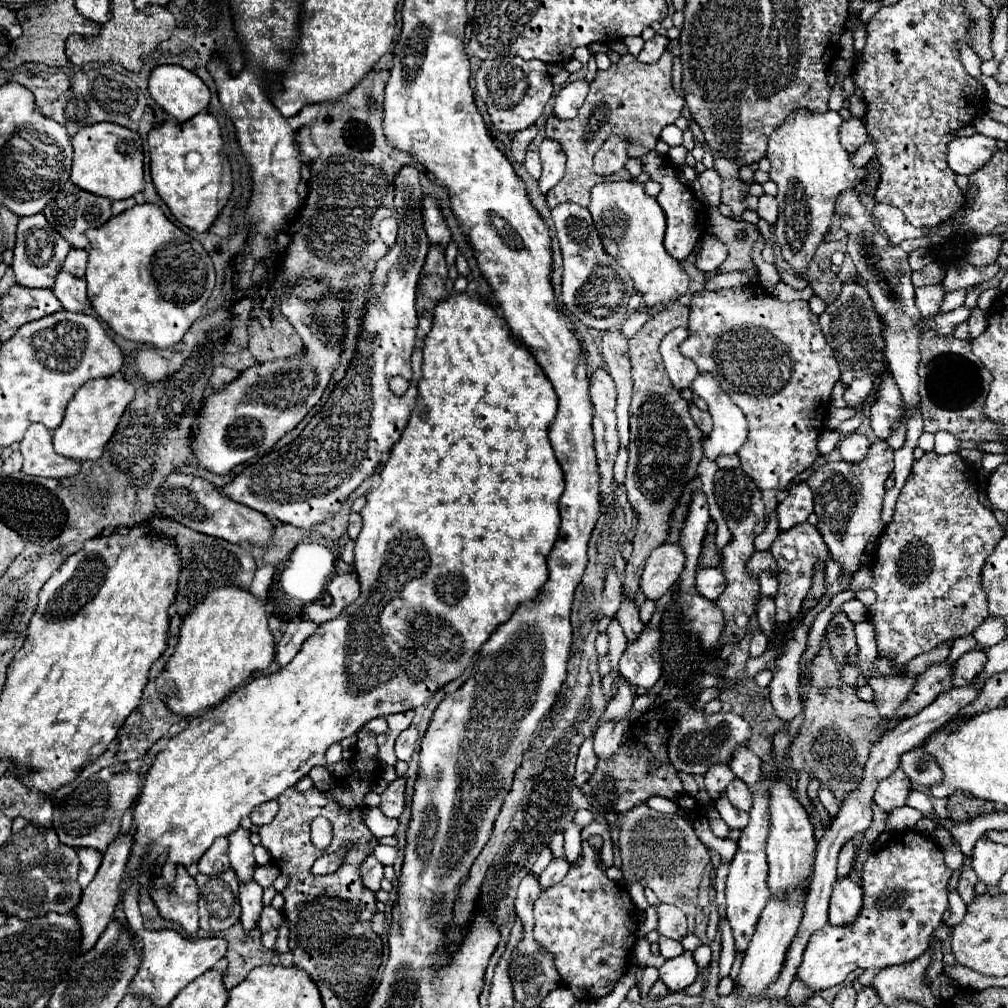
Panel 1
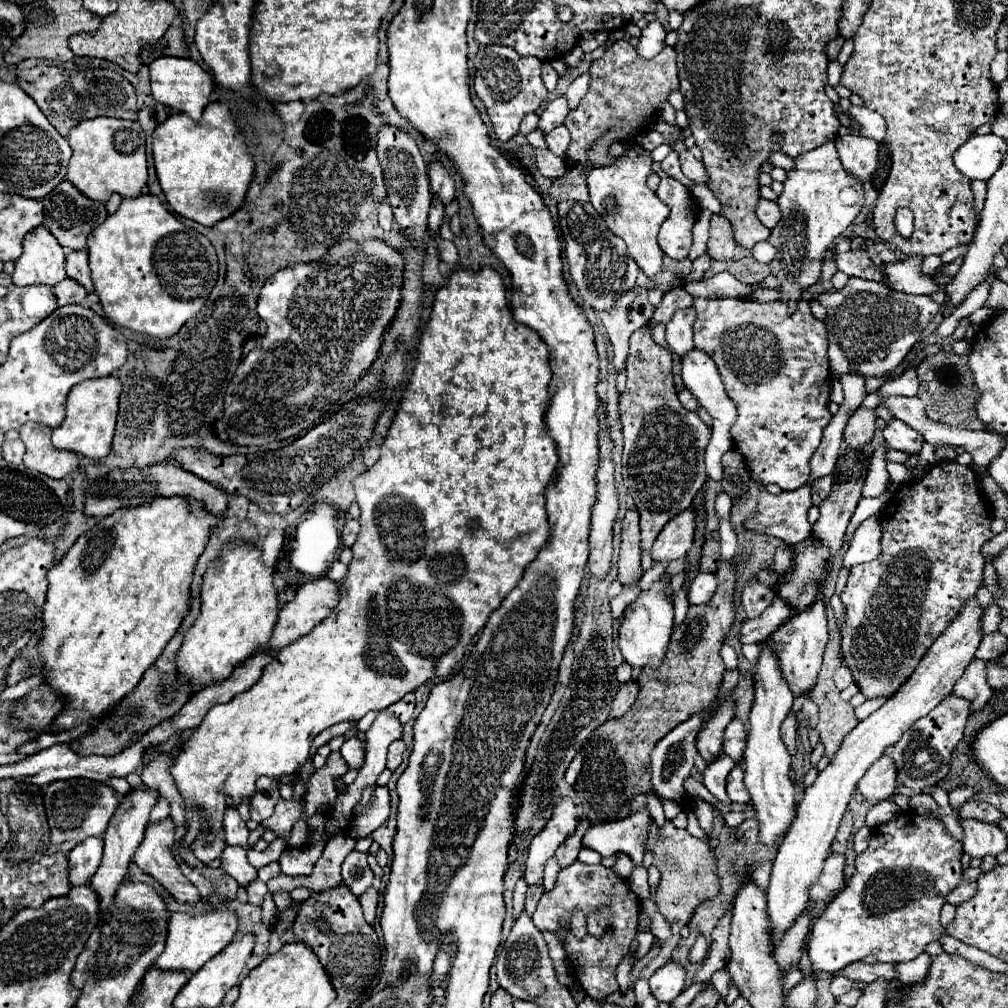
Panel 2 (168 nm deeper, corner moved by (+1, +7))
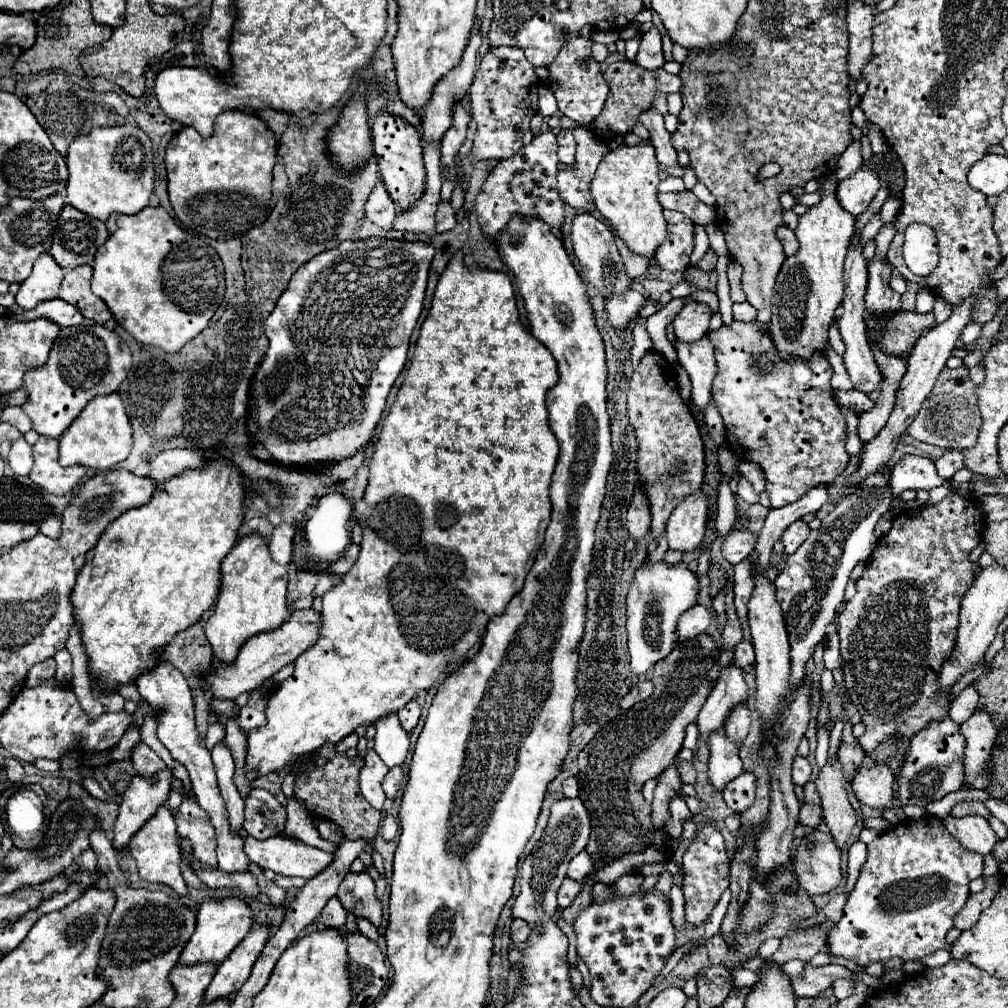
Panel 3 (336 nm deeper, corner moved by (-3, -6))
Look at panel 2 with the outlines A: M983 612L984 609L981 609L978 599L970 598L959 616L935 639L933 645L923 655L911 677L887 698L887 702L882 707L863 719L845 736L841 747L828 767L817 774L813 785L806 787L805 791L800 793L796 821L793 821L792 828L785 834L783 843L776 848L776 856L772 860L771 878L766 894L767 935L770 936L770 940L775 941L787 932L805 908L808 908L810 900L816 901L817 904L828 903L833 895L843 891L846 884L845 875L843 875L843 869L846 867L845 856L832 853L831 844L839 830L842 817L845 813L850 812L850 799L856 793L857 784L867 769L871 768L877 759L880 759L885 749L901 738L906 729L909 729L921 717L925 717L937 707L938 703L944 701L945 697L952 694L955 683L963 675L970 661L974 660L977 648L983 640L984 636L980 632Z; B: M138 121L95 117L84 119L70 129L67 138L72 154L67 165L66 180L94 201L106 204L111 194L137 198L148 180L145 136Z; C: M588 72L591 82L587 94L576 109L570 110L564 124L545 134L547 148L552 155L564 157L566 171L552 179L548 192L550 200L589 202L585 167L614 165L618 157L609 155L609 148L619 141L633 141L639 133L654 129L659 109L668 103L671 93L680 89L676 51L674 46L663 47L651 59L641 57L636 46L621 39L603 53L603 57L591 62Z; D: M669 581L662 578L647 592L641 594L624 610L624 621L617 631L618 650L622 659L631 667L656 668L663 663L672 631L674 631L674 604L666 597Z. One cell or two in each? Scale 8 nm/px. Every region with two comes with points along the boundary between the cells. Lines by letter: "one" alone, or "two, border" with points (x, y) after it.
A: two, border (831, 852), (824, 860), (816, 882), (808, 890), (811, 899)
B: one
C: two, border (564, 124), (569, 134), (569, 143), (564, 156)
D: one

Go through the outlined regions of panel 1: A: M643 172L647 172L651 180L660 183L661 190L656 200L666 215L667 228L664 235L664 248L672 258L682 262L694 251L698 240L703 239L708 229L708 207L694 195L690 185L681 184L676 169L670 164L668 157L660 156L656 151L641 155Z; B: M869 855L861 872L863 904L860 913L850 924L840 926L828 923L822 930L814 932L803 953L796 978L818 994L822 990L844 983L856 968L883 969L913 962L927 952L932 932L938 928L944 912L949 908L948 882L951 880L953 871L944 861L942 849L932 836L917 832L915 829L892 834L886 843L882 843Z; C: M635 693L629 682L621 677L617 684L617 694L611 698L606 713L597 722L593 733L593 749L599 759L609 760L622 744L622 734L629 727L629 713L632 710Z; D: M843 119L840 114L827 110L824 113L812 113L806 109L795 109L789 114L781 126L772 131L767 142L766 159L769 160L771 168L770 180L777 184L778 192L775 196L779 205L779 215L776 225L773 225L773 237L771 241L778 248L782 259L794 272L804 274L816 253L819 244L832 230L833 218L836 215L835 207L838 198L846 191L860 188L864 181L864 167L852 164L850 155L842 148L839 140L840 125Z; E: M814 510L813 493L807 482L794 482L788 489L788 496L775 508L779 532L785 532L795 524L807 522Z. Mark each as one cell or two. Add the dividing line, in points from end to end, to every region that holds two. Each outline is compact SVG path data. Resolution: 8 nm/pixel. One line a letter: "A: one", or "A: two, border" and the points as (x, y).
A: one
B: one
C: two, border (628, 716), (618, 720), (608, 720), (597, 727)
D: one
E: one

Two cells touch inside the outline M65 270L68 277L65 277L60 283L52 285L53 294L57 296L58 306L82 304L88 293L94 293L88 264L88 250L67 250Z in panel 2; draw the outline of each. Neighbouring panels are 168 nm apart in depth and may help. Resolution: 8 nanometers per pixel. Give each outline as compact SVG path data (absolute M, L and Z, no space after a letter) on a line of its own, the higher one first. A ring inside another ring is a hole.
M67 250L66 252L66 275L85 287L88 293L94 293L94 285L91 282L91 270L88 264L88 250Z
M65 277L63 281L52 285L53 294L57 296L58 306L68 304L82 304L88 294L85 287L74 281L72 277Z

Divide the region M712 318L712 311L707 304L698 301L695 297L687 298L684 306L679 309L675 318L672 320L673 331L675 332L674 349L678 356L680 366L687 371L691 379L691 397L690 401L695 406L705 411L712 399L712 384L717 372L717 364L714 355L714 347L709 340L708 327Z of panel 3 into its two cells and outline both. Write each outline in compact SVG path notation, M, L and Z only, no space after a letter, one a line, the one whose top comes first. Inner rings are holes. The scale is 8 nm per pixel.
M695 297L687 298L672 320L676 339L683 342L696 342L708 334L712 311L707 304Z
M703 336L696 342L675 339L674 344L679 364L691 379L690 401L705 411L712 399L712 384L717 372L713 344L708 336Z

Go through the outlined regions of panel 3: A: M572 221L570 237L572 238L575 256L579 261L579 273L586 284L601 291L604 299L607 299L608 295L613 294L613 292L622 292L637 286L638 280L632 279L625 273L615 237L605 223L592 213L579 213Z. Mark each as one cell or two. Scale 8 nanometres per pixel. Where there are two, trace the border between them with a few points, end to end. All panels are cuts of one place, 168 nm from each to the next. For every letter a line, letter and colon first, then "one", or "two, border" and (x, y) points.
A: one

